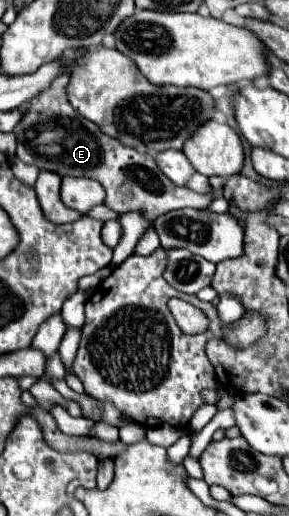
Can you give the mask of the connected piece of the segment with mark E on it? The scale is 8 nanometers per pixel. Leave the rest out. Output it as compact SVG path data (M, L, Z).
M69 73L61 75L53 85L41 93L25 111L23 121L17 125L17 157L23 163L37 165L39 169L49 169L61 177L93 177L97 179L107 197L105 205L117 213L137 211L147 221L155 221L161 213L193 207L207 209L211 203L209 195L195 193L185 187L177 187L157 169L155 157L149 153L139 153L133 147L123 147L117 139L101 133L93 121L81 117L65 99L65 85L69 83Z

